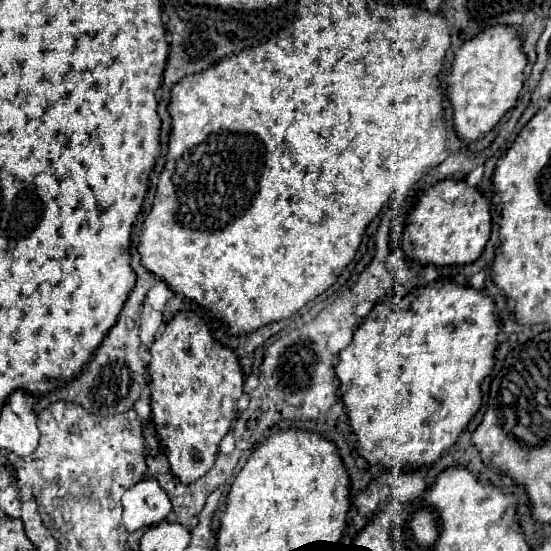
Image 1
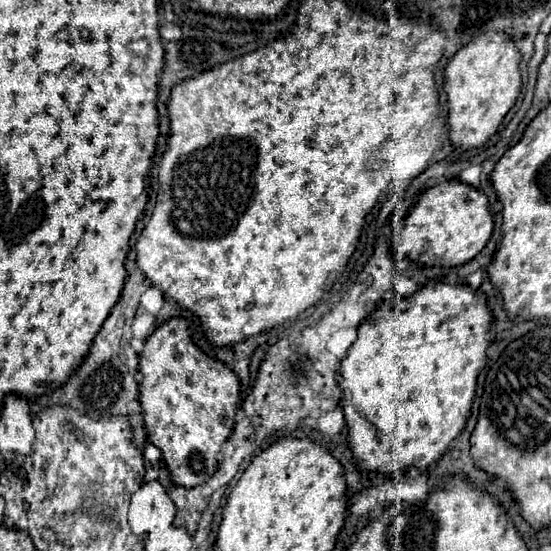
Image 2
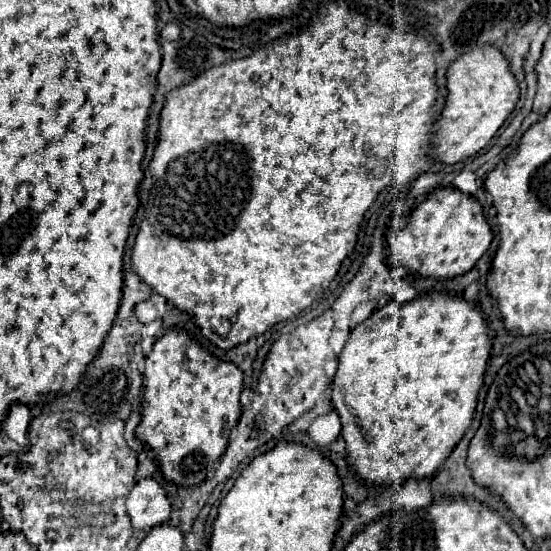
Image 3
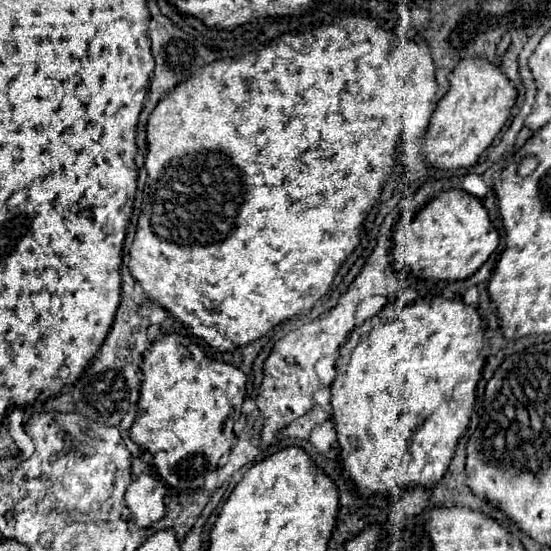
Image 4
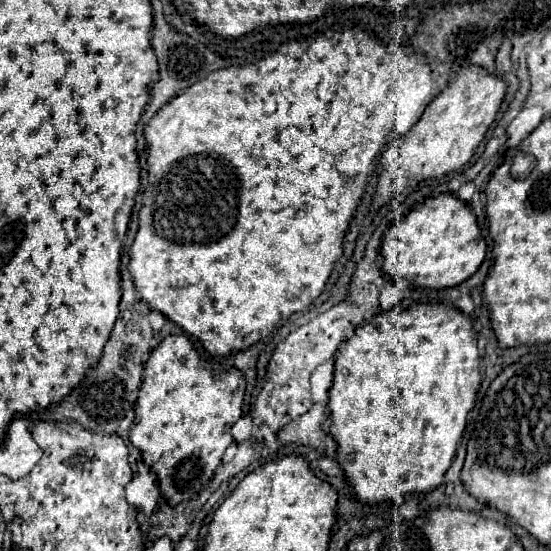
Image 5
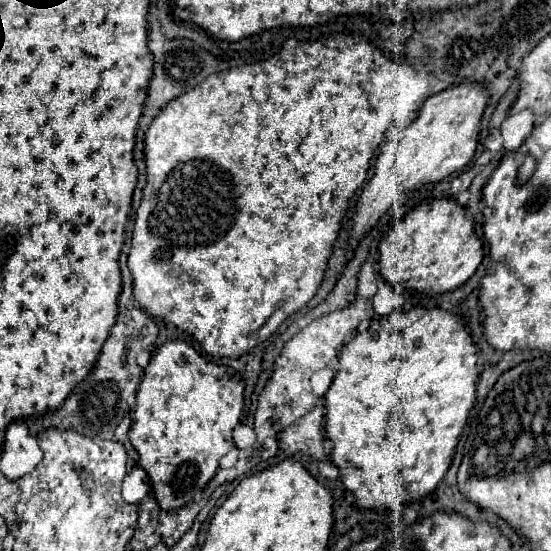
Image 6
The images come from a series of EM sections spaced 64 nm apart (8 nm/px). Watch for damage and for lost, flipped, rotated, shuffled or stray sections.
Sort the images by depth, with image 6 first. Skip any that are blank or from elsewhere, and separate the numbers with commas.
6, 5, 4, 3, 2, 1

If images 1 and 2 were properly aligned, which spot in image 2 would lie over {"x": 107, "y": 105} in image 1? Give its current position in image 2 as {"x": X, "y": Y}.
{"x": 108, "y": 103}

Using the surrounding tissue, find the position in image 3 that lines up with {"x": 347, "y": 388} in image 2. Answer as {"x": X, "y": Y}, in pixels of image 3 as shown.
{"x": 343, "y": 387}

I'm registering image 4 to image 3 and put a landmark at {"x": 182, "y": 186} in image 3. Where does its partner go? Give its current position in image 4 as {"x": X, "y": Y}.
{"x": 177, "y": 190}

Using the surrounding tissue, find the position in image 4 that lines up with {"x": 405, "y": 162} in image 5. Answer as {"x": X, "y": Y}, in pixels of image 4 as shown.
{"x": 414, "y": 160}

